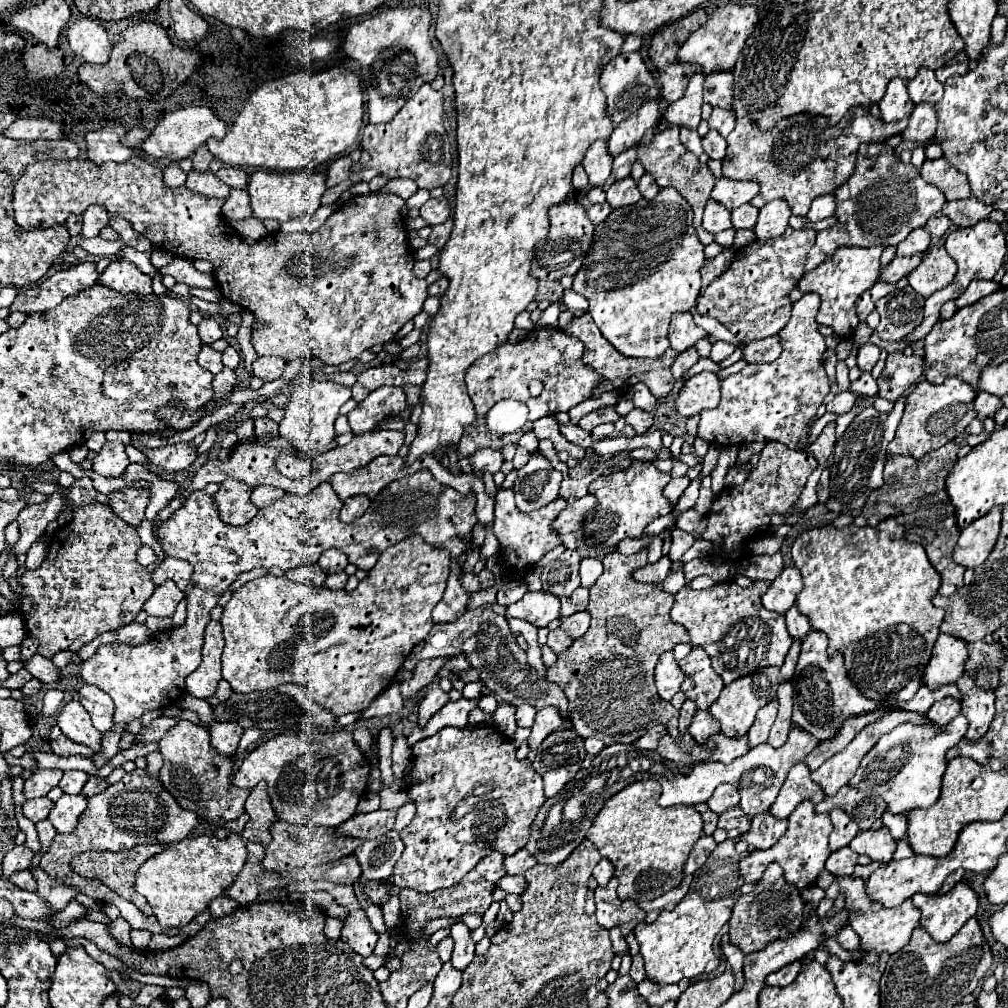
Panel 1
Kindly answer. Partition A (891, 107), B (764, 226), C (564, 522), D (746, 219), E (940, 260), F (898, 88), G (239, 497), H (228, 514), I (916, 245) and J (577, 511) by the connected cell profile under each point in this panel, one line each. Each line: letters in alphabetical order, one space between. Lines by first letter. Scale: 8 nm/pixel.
A F
B
C J
D
E
G H
I

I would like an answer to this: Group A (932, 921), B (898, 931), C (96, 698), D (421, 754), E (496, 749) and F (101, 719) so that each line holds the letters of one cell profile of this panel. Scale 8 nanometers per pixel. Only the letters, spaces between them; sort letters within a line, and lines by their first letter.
A
B
C F
D E

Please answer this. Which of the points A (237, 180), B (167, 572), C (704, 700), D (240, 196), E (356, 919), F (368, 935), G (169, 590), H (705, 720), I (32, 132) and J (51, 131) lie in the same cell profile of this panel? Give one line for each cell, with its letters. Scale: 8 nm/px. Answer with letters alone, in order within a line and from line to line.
A
B
C
D
E F
G
H
I J

